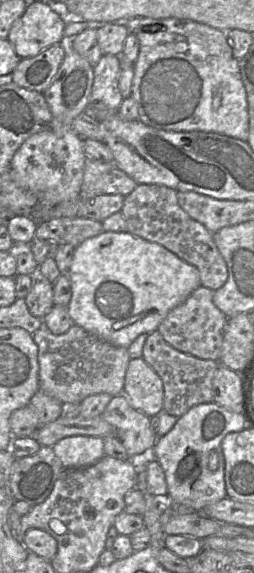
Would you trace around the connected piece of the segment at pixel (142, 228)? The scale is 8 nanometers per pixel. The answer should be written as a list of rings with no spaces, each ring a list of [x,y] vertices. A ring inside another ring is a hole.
[[[138,184],[125,196],[121,209],[127,231],[164,246],[185,262],[194,265],[199,270],[201,285],[215,291],[228,279],[227,264],[213,239],[213,233],[182,209],[177,192],[165,185]]]

